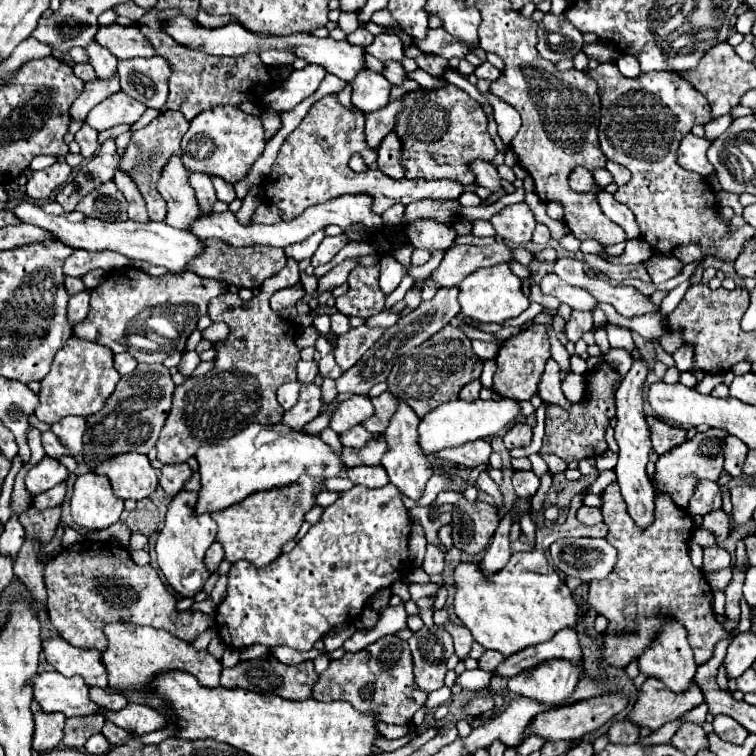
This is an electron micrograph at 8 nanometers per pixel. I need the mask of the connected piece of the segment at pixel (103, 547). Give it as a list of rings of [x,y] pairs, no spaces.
[[[82,540],[76,542],[68,548],[64,548],[60,554],[56,554],[44,568],[44,584],[48,592],[48,614],[58,630],[58,634],[68,640],[74,646],[86,646],[86,648],[96,648],[104,650],[108,646],[108,640],[102,632],[104,624],[110,622],[132,622],[132,624],[142,624],[142,626],[152,626],[152,628],[162,628],[186,642],[192,642],[198,634],[202,634],[206,628],[212,624],[212,616],[202,614],[202,612],[178,612],[176,610],[176,596],[170,594],[156,570],[148,566],[138,566],[132,558],[130,552],[116,542],[98,542],[98,540]]]

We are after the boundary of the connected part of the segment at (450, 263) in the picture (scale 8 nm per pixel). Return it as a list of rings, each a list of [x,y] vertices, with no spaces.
[[[494,242],[488,246],[452,246],[448,248],[440,268],[430,278],[440,286],[456,286],[482,266],[496,266],[512,260],[512,248],[504,242]]]

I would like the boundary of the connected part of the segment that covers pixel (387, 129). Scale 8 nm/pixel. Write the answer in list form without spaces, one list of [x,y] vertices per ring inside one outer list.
[[[402,98],[390,102],[388,106],[384,106],[384,110],[376,110],[366,116],[364,132],[366,132],[366,142],[372,150],[376,150],[380,140],[384,140],[394,130],[394,118],[398,112],[402,112]]]

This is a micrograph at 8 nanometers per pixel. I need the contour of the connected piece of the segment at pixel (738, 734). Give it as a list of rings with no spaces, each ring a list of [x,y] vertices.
[[[716,716],[714,718],[714,732],[724,740],[724,742],[732,742],[732,744],[742,744],[748,736],[748,730],[744,730],[736,720],[728,718],[728,716]]]

